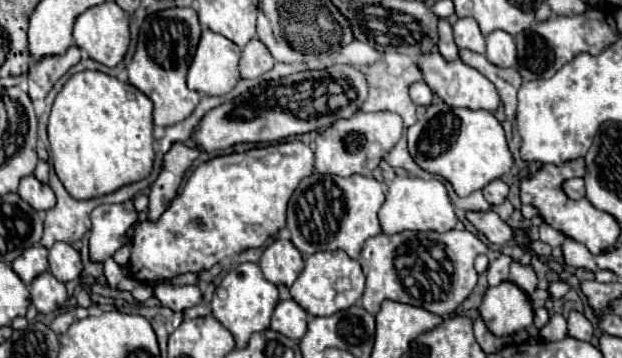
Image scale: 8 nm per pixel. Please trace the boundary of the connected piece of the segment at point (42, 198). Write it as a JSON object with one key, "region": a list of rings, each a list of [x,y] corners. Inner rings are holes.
{"region":[[[28,175],[20,181],[20,187],[18,187],[18,195],[30,203],[36,211],[46,211],[50,207],[54,207],[56,203],[56,197],[54,197],[54,191],[46,185],[46,183],[40,183],[34,175]]]}

